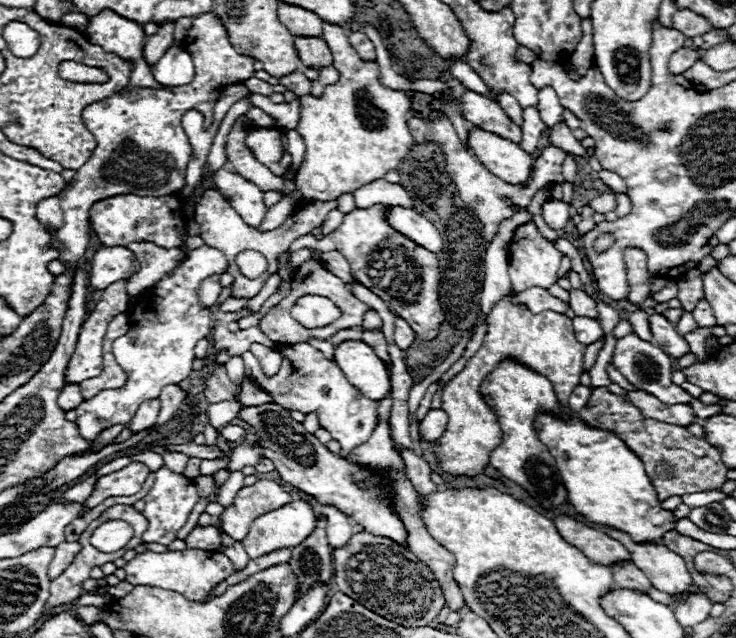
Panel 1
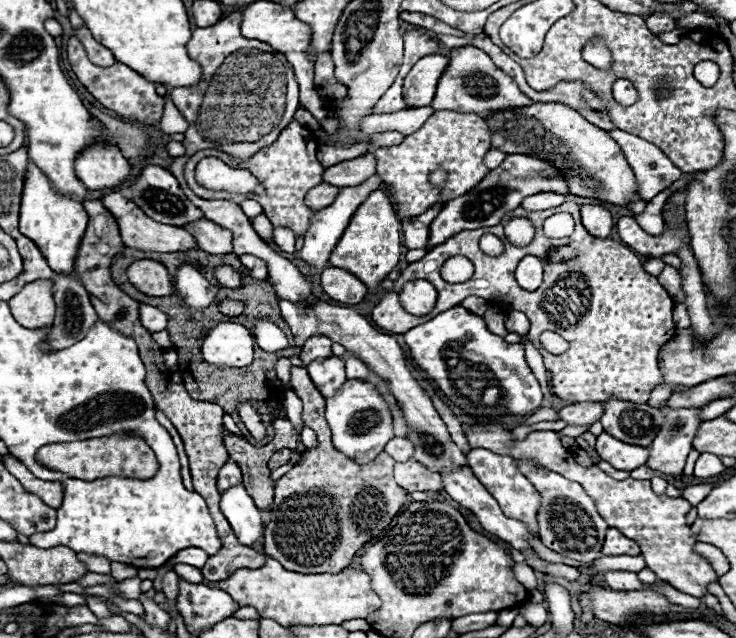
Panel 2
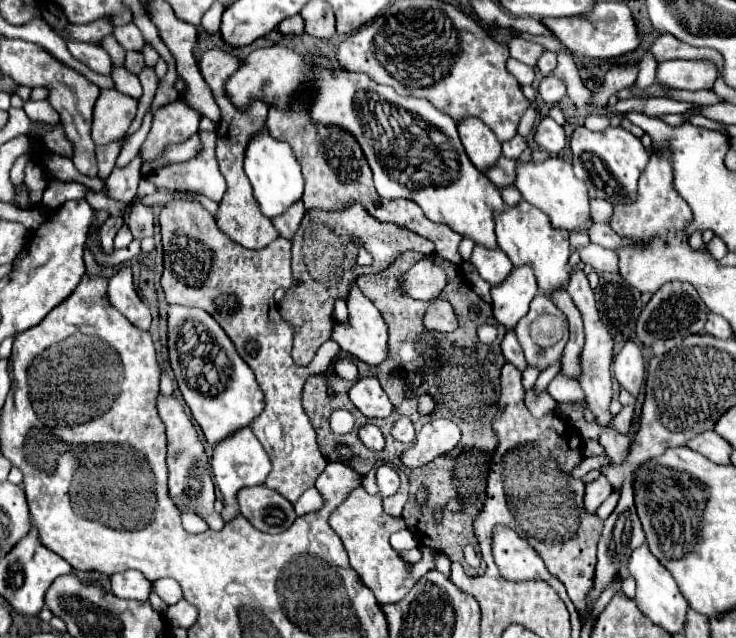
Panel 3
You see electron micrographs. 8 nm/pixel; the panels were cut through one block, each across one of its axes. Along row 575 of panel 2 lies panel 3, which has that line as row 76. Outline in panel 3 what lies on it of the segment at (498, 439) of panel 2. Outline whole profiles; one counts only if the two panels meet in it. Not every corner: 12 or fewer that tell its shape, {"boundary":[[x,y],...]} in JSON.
{"boundary":[[668,60],[656,82],[712,90],[716,68],[702,60]]}

